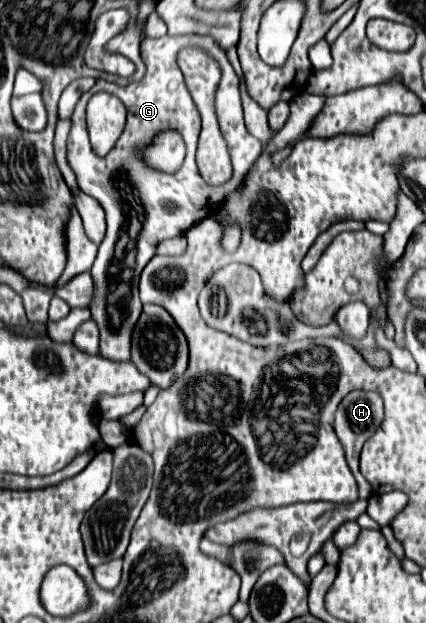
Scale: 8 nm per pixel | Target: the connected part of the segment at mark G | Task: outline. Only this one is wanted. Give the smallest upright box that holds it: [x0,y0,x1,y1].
[66,34,264,362]

